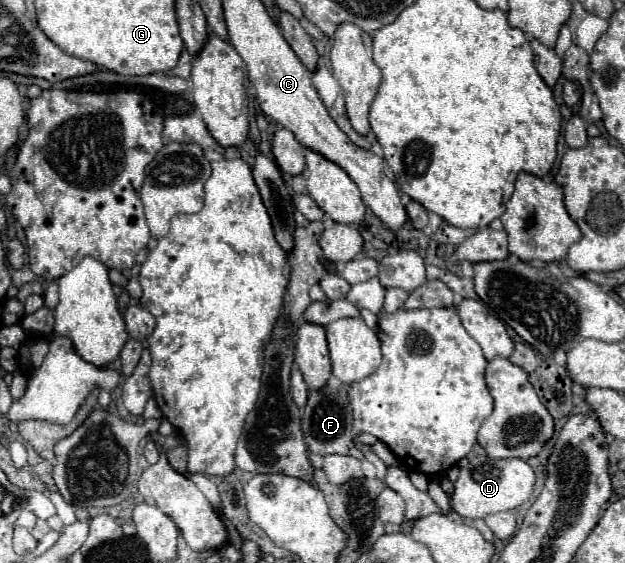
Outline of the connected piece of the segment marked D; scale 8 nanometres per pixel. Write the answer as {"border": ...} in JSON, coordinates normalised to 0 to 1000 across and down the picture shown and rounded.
{"border":[[[760,810],[757,817],[750,817],[747,828],[738,831],[734,849],[728,853],[725,870],[718,877],[718,895],[722,906],[741,920],[776,920],[782,913],[821,906],[830,895],[837,895],[850,881],[853,860],[856,838],[840,817],[795,817],[782,810]]]}

